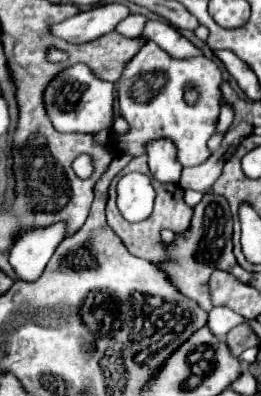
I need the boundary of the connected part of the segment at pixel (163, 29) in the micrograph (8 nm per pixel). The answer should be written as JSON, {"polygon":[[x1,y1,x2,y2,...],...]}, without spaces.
{"polygon":[[148,21,144,25,144,31,140,35,144,41,154,41,158,47,162,47,170,57,184,59,184,57,194,57,202,55,198,47,194,47,186,37,182,37,172,25,162,23,162,21]]}

